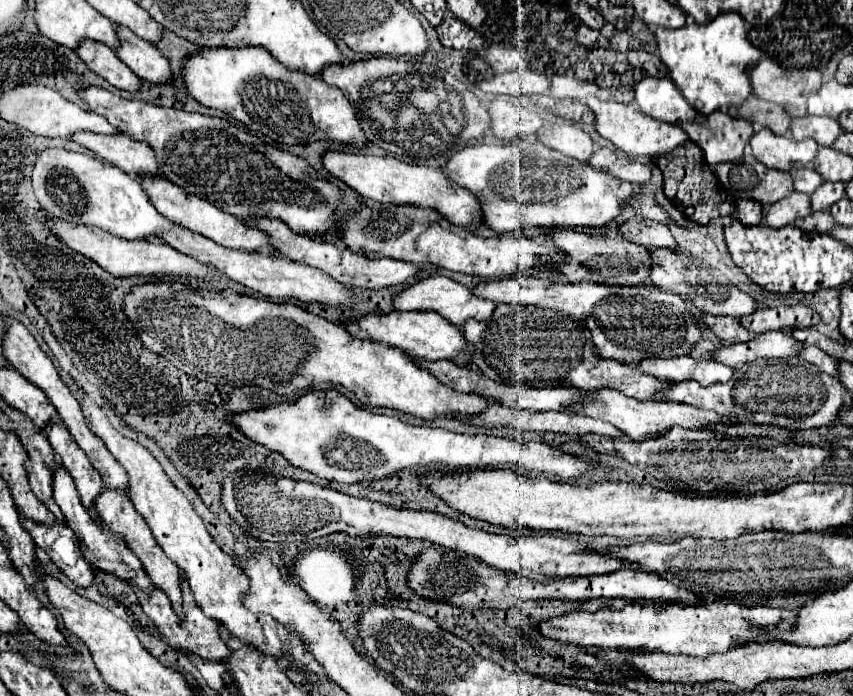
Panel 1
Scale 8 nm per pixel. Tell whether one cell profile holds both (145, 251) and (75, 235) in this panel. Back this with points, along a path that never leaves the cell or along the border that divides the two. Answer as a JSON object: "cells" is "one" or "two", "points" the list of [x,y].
{"cells":"one","points":[[110,249]]}

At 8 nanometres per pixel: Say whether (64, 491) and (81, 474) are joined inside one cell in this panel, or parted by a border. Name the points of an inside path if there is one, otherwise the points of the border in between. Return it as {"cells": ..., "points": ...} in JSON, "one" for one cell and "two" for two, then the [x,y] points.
{"cells":"two","points":[[60,466],[68,470],[69,477],[72,477],[73,485],[76,486],[84,508],[88,509],[90,516],[96,522],[101,523]]}

